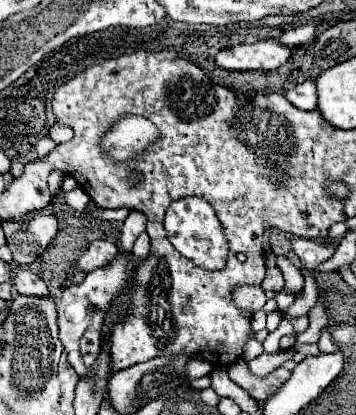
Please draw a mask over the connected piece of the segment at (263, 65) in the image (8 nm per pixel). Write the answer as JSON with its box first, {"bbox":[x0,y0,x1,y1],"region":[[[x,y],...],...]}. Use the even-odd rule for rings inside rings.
{"bbox":[215,39,291,71],"region":[[[267,39],[253,45],[235,45],[223,49],[215,55],[215,63],[217,67],[229,71],[271,71],[279,69],[289,59],[289,55],[291,51],[279,41]]]}

